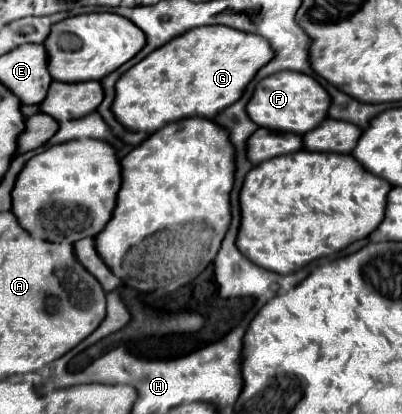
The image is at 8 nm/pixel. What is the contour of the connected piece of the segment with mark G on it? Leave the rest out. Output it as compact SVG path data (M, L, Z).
M223 25L195 27L181 37L149 53L143 61L125 71L115 85L111 111L129 131L155 133L167 123L203 117L213 119L223 107L233 105L255 73L273 59L269 43Z

